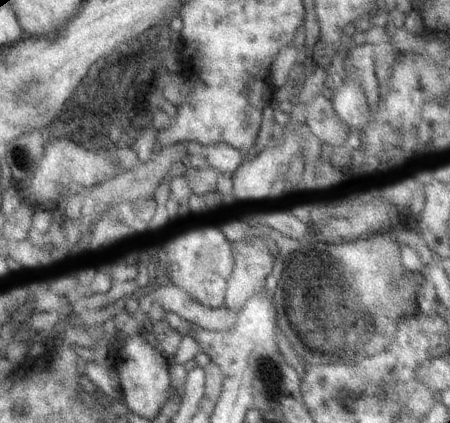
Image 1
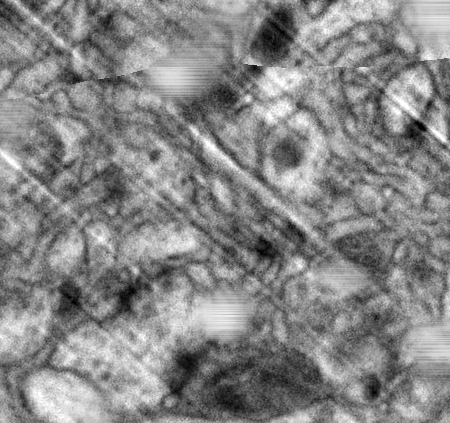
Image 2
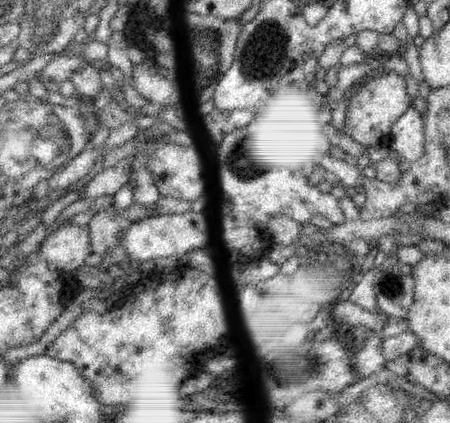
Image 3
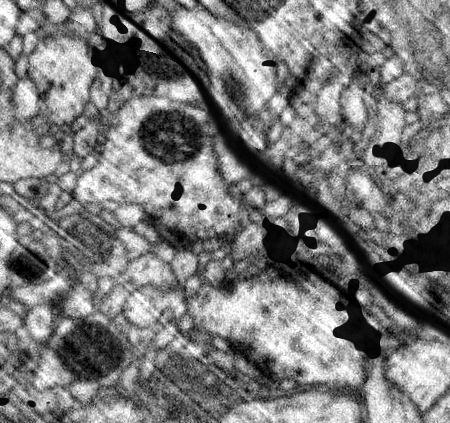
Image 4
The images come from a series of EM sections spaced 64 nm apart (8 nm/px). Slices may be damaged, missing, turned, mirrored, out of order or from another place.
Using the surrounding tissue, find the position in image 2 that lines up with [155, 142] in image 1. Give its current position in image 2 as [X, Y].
[249, 329]

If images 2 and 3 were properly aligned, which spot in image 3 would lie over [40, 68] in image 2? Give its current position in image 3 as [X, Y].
[74, 57]

